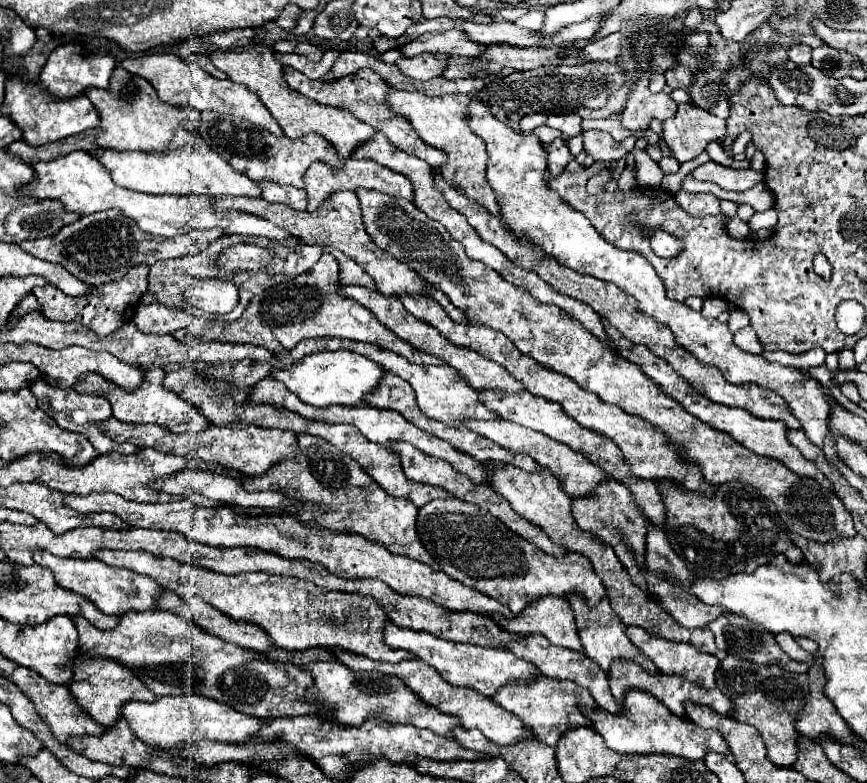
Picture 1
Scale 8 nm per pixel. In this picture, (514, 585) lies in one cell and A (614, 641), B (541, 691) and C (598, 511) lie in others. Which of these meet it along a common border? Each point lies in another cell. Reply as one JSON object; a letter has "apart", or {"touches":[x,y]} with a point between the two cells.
{"A":{"touches":[585,601]},"B":"apart","C":"apart"}

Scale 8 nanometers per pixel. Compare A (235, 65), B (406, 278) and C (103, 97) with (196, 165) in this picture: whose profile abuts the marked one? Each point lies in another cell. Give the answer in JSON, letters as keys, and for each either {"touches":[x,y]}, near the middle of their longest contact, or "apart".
{"A":"apart","B":{"touches":[238,195]},"C":{"touches":[141,150]}}

